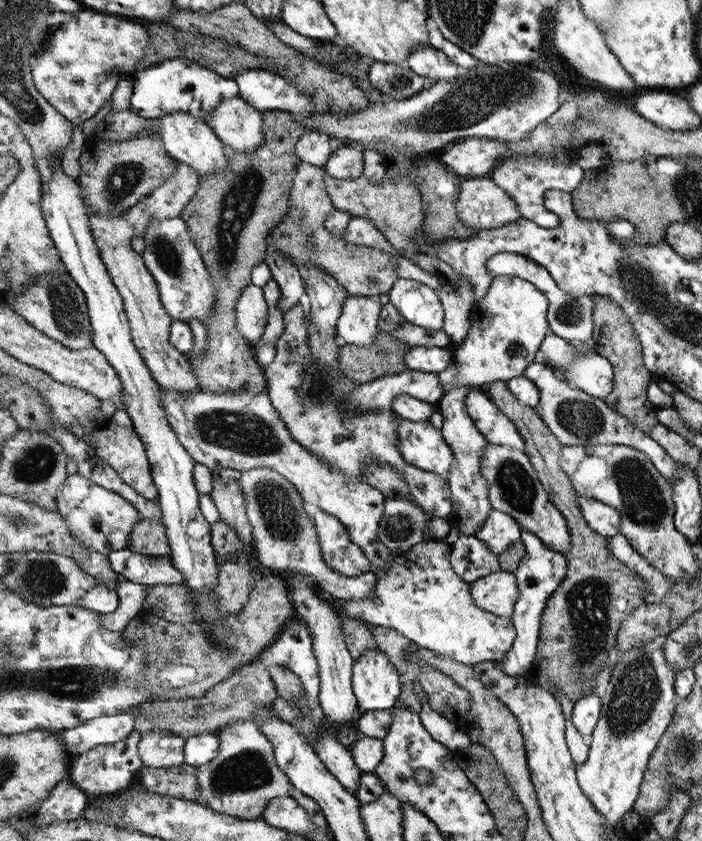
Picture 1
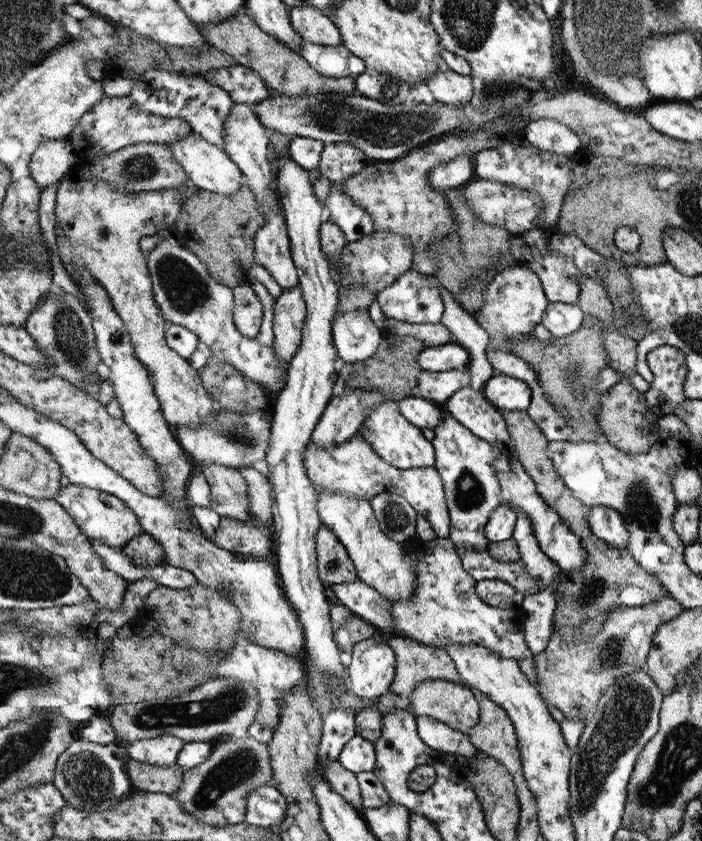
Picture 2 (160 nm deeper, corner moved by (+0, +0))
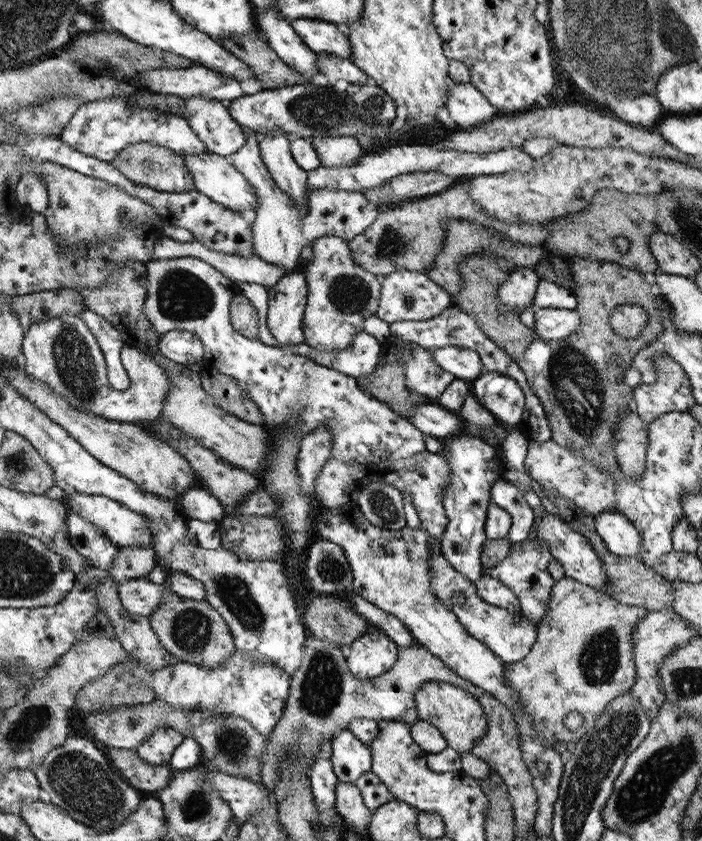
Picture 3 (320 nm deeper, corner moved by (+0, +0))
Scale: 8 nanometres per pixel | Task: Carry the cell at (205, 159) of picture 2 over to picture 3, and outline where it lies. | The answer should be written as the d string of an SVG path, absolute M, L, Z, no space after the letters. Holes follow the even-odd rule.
M206 152L202 155L183 156L191 176L194 178L194 190L204 194L217 202L224 205L226 209L236 212L243 210L256 210L259 200L256 198L254 186L234 165L231 164L230 158L221 156L219 153Z

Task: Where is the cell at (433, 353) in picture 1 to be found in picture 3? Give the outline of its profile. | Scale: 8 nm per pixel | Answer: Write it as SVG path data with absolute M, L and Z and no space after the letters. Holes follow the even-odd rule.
M445 346L433 352L436 364L451 372L454 379L465 379L472 382L483 372L480 355L475 350L458 346Z

